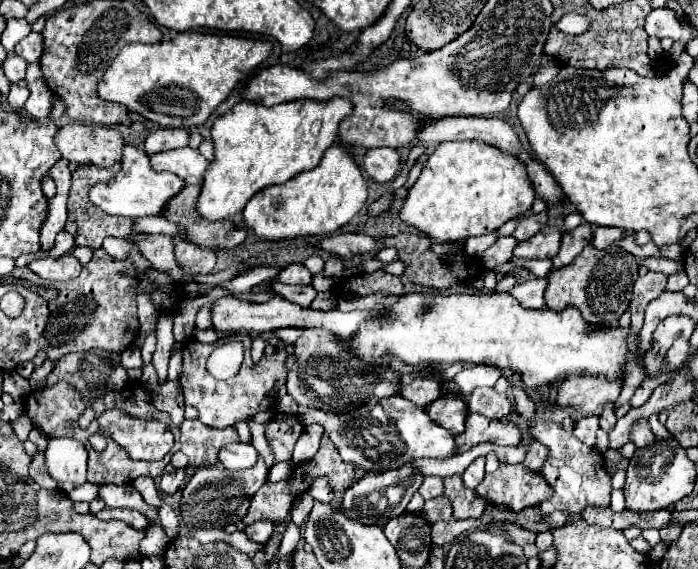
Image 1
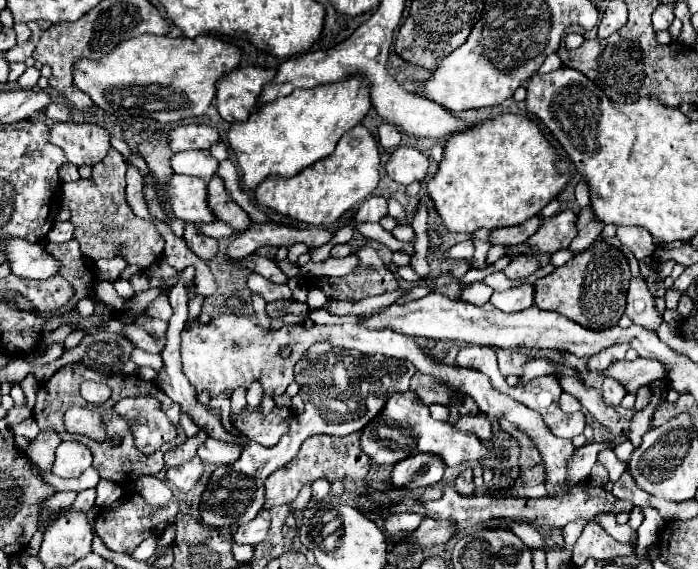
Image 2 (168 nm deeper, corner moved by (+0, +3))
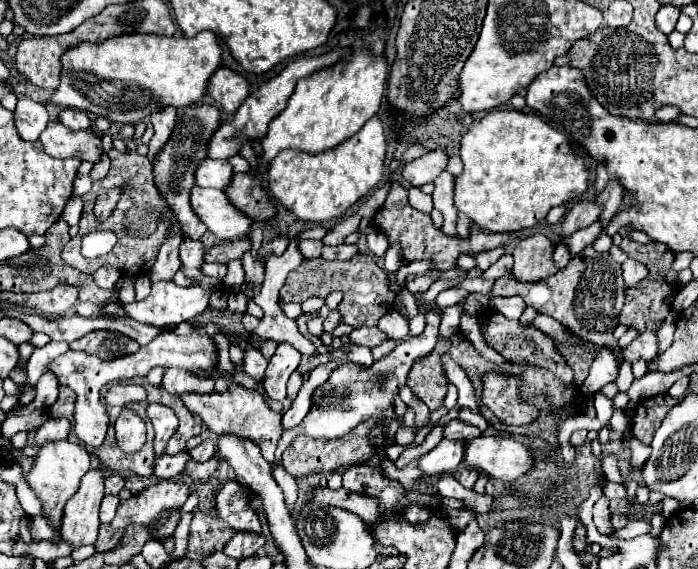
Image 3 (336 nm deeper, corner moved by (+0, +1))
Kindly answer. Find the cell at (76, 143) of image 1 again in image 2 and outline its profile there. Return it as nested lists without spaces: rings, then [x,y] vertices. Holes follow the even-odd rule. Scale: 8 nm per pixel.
[[[55,123],[49,141],[61,147],[73,165],[95,165],[111,149],[111,135],[95,123]]]

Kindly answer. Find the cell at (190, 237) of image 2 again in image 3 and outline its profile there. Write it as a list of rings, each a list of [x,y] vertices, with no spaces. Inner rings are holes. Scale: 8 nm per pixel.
[[[191,105],[183,111],[183,115],[177,119],[175,131],[171,133],[167,145],[163,151],[155,157],[153,163],[153,175],[155,175],[155,185],[159,193],[167,199],[169,207],[179,215],[179,223],[183,227],[183,235],[191,239],[201,239],[205,229],[201,219],[197,219],[195,211],[191,211],[191,187],[195,185],[195,167],[207,159],[207,143],[211,141],[213,131],[217,131],[221,125],[221,111],[215,105]]]

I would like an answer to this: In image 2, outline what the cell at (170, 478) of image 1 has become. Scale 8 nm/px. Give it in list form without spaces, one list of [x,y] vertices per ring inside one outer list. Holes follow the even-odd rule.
[[[196,456],[194,459],[181,465],[181,473],[179,467],[170,467],[166,470],[166,473],[167,479],[171,481],[171,487],[185,493],[196,486],[203,471],[203,463],[201,459]],[[169,473],[171,473],[171,477],[169,477]]]

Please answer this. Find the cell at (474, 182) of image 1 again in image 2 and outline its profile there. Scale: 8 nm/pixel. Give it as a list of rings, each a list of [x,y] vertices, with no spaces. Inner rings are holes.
[[[501,115],[491,121],[481,121],[475,129],[455,133],[445,141],[443,159],[437,173],[427,181],[427,195],[433,199],[435,211],[451,233],[473,233],[479,227],[497,229],[519,225],[539,211],[565,187],[569,175],[555,167],[555,149],[543,137],[539,127],[523,115]]]

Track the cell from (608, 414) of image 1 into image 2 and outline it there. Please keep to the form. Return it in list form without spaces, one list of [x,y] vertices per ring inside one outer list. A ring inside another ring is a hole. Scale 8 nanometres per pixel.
[[[605,379],[603,381],[603,399],[607,401],[607,405],[611,405],[611,407],[615,407],[615,405],[619,405],[621,403],[621,399],[625,397],[625,389],[623,389],[623,385],[619,385],[617,381],[613,381],[613,379]]]

